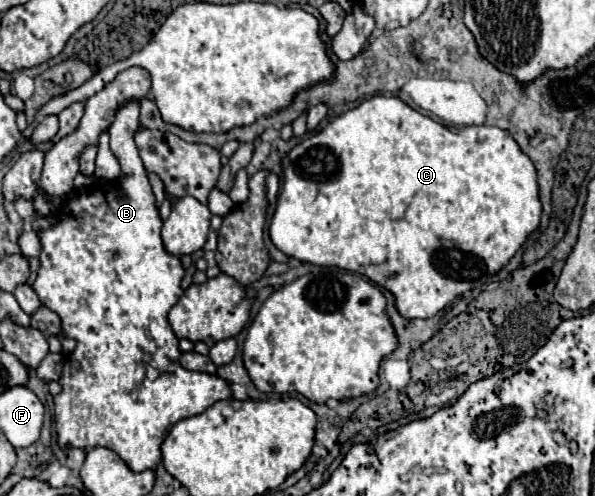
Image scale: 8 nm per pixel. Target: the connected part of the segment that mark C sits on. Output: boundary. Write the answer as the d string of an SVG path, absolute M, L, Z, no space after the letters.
M370 97L362 101L358 107L346 111L344 115L328 121L324 129L318 133L304 137L296 143L280 161L282 165L282 187L276 203L276 211L270 221L270 239L272 243L286 253L304 263L320 265L320 267L338 267L352 273L366 275L374 285L384 291L390 291L396 301L396 309L406 319L426 319L448 307L462 293L484 285L496 271L500 271L520 249L526 237L538 229L540 225L540 201L538 201L538 181L536 169L532 161L518 149L518 143L510 137L510 133L498 127L486 125L468 125L468 127L446 127L412 107L408 107L398 97Z

